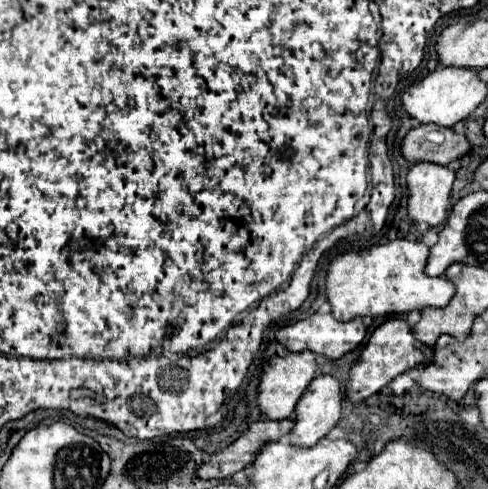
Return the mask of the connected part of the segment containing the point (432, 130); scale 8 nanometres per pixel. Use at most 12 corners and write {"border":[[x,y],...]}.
{"border":[[421,124],[401,142],[407,162],[451,164],[471,150],[453,128]]}

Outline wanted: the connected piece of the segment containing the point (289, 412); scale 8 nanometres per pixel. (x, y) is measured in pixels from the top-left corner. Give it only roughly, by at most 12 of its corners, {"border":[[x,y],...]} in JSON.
{"border":[[311,350],[273,356],[263,368],[259,408],[291,418],[315,378]]}

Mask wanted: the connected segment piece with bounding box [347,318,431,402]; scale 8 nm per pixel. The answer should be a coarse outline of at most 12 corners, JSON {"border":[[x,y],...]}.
{"border":[[405,318],[371,334],[349,372],[363,402],[395,376],[431,362]]}

